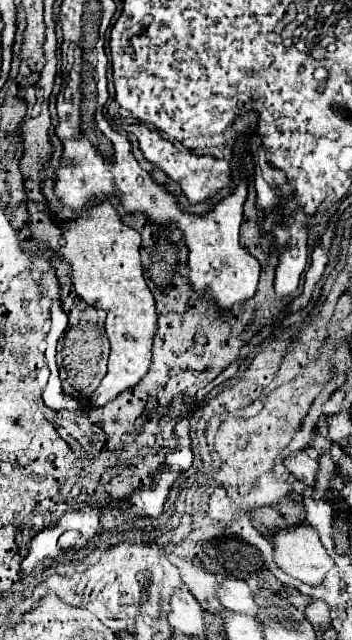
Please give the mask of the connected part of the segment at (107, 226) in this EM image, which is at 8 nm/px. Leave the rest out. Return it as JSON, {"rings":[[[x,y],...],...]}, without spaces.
{"rings":[[[96,203],[88,213],[84,213],[78,219],[66,221],[62,225],[62,257],[70,261],[72,265],[72,283],[76,293],[92,307],[106,311],[106,333],[112,345],[110,357],[108,357],[108,373],[102,379],[98,387],[98,403],[106,405],[106,401],[118,397],[118,393],[134,387],[148,371],[150,367],[150,355],[152,355],[152,339],[156,333],[156,307],[154,307],[154,295],[150,293],[144,271],[140,263],[140,233],[130,229],[122,223],[118,211],[112,203]]]}

